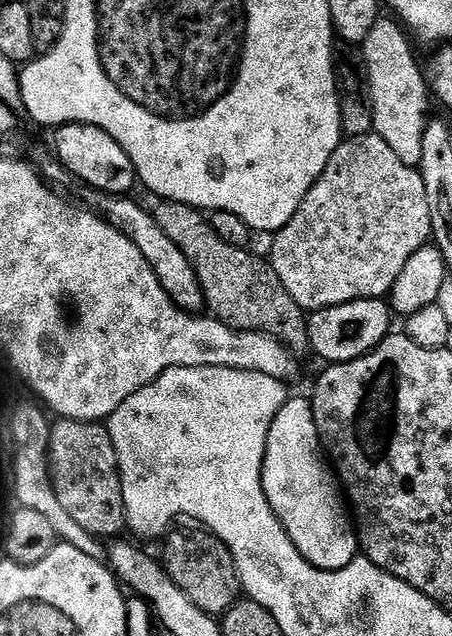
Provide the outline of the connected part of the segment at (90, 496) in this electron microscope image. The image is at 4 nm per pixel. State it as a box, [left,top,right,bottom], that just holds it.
[49,420,126,539]

